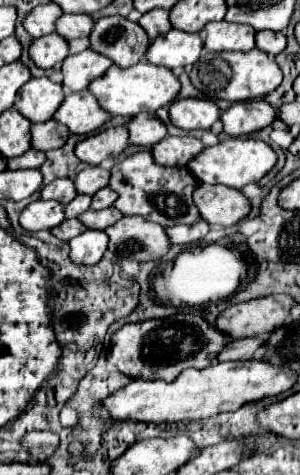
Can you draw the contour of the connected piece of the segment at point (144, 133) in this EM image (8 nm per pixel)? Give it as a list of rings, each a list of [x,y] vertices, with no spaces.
[[[152,113],[134,115],[128,123],[128,131],[130,131],[130,143],[140,147],[152,147],[154,143],[166,137],[166,125]]]

